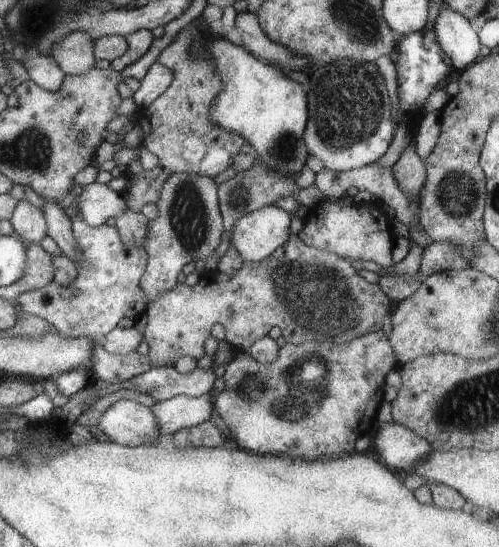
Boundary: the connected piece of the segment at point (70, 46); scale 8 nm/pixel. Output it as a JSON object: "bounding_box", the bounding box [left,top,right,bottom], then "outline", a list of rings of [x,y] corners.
{"bounding_box":[52,32,98,76],"outline":[[[82,32],[68,34],[60,44],[56,44],[52,58],[58,62],[66,76],[84,76],[98,60],[94,56],[94,42]]]}

